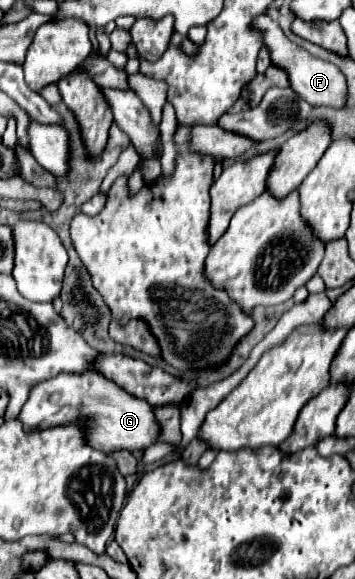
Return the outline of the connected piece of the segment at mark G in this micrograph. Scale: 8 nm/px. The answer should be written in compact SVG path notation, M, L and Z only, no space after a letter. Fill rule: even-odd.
M61 372L53 380L37 384L31 390L29 400L25 402L19 420L23 422L25 430L35 430L69 424L77 416L87 418L89 444L103 452L115 450L143 452L145 448L155 444L161 436L161 426L157 426L153 406L137 396L129 396L129 392L117 388L113 380L105 380L105 376L99 376L99 372L83 372L83 374Z

